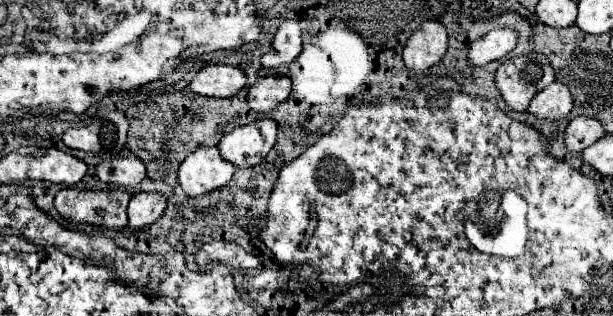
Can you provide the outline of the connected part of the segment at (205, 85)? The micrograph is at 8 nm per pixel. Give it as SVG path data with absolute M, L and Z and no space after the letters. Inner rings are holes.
M210 64L196 72L190 88L200 96L216 96L216 98L230 98L240 88L246 86L244 72L234 66L226 64Z

